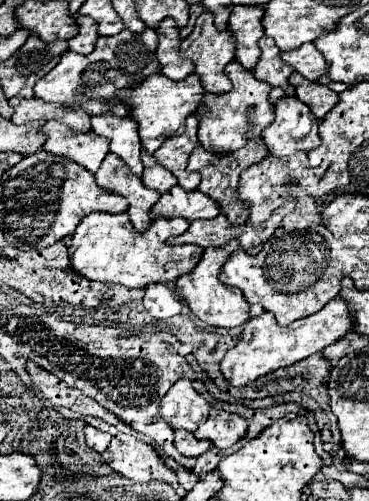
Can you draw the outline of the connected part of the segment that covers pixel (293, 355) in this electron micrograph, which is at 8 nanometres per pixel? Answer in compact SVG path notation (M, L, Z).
M339 297L329 301L321 311L299 319L287 327L281 327L275 323L275 317L271 313L263 313L259 317L253 317L243 323L243 333L233 349L229 349L221 361L221 373L229 387L243 387L247 383L253 383L261 375L267 375L275 369L289 367L313 353L319 353L323 347L339 341L345 337L345 333L351 331L351 319L347 303Z

